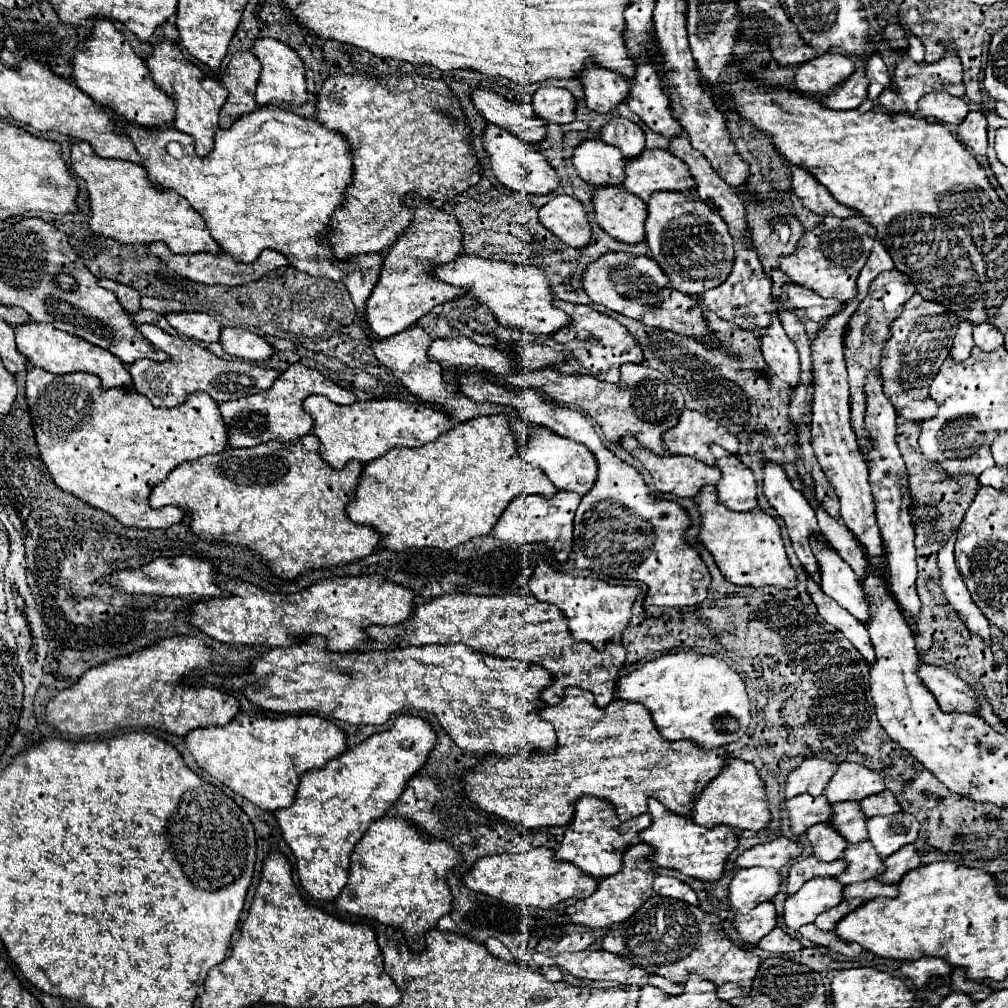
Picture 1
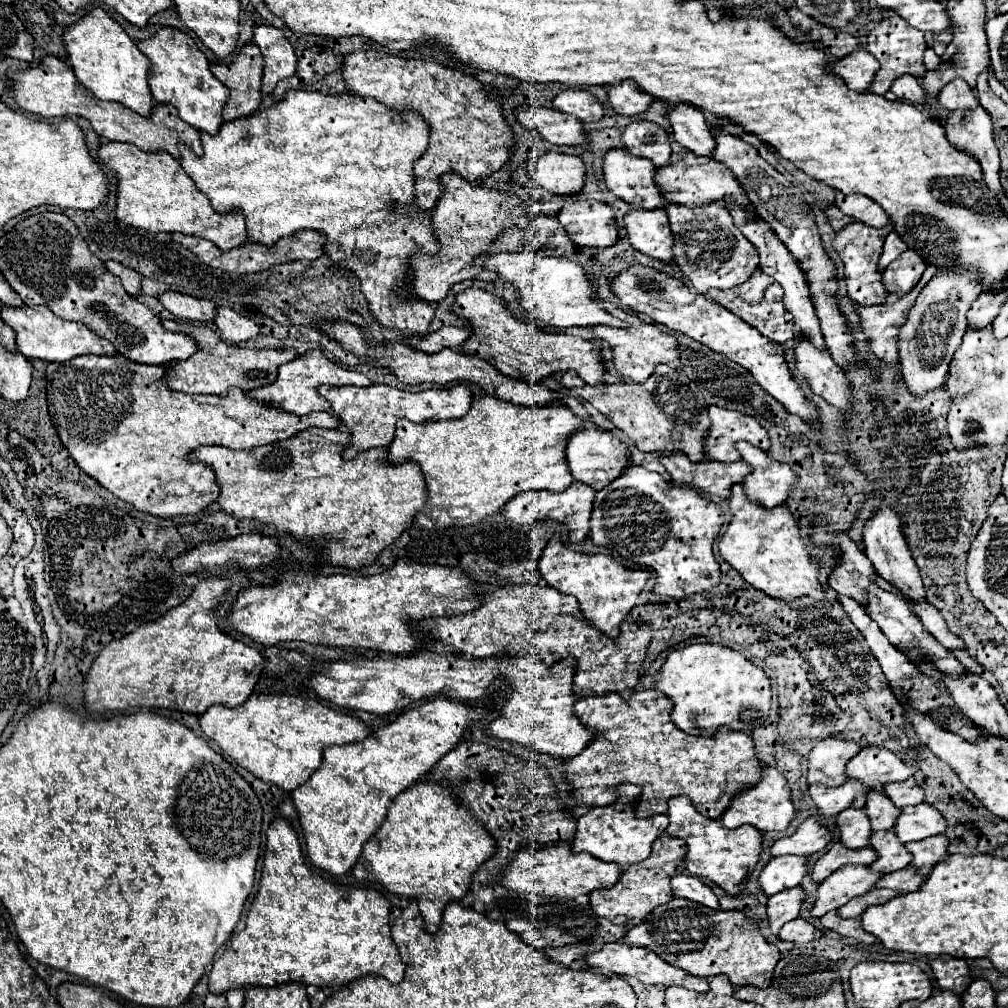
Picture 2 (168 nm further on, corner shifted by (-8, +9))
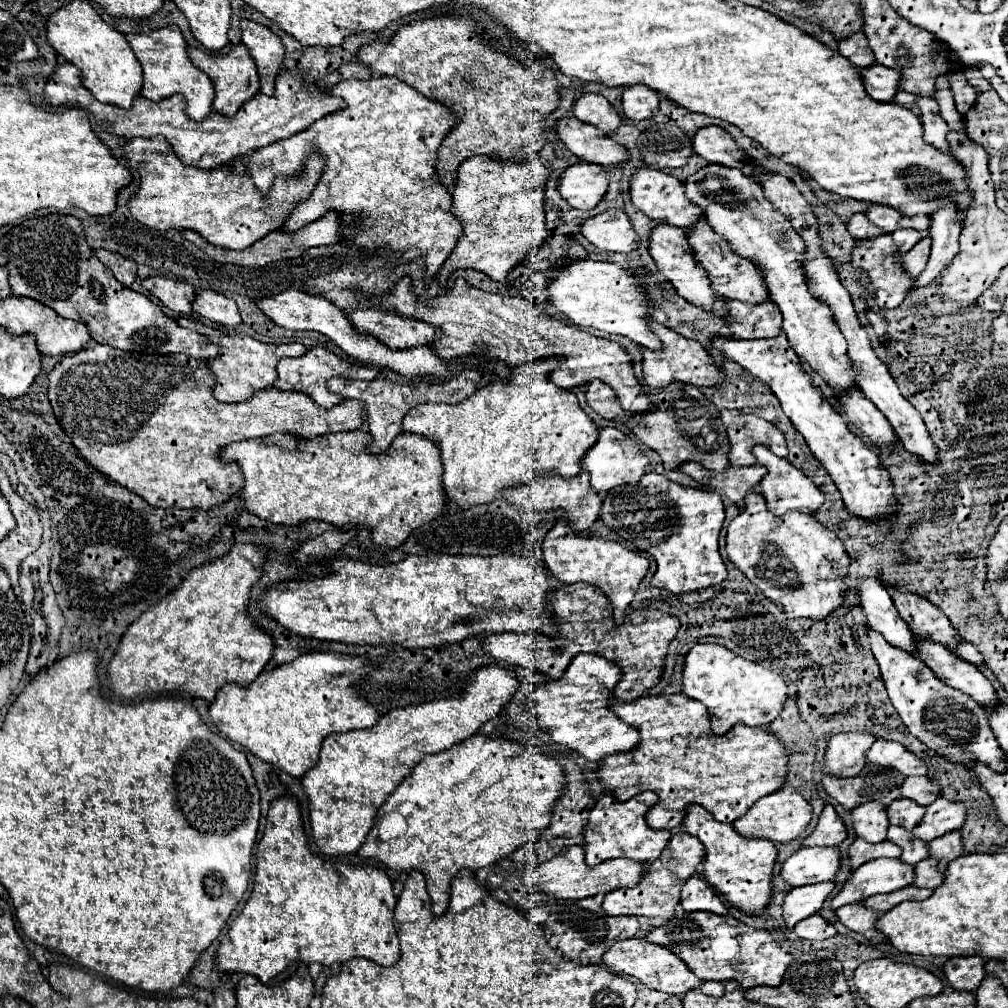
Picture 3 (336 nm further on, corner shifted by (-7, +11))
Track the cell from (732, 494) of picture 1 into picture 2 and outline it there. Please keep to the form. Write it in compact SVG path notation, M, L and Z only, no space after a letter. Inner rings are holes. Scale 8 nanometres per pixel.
M772 462L768 468L752 470L748 478L744 478L744 494L748 500L760 502L766 508L774 508L786 502L792 484L796 482L796 474L788 464Z

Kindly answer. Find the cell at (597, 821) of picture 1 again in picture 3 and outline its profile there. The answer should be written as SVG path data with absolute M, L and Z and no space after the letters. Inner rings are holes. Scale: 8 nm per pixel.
M611 792L603 794L589 814L589 826L585 830L585 862L595 866L611 858L631 858L639 862L657 860L673 836L669 830L653 830L645 822L647 810L657 802L659 796L655 792L643 792L627 802L619 802Z

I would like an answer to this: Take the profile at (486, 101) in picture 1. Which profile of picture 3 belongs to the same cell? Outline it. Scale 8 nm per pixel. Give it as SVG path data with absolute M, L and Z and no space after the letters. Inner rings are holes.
M577 118L559 120L555 132L563 144L583 162L593 162L599 166L621 166L629 160L625 146L613 142L609 136L599 132L599 128Z

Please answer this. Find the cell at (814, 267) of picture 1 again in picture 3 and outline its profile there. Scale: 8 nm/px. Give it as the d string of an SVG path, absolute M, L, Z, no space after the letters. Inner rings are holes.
M889 234L877 236L873 240L859 240L853 250L853 266L863 268L871 280L871 284L877 288L877 304L879 308L897 308L909 294L909 290L915 286L915 278L907 276L907 272L901 266L901 254L899 246L893 242Z

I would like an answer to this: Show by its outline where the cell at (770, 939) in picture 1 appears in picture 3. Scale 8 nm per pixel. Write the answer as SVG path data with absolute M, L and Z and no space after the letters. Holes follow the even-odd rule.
M813 914L809 918L805 918L803 922L799 922L793 932L799 936L799 938L807 938L807 940L825 940L825 938L831 938L837 934L837 928L833 924L829 924L823 916L819 914Z

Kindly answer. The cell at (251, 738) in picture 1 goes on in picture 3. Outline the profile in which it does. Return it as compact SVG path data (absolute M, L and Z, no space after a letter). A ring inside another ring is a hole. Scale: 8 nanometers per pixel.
M307 652L293 662L263 670L247 688L225 684L211 702L209 714L233 744L301 778L317 762L325 736L377 724L377 708L359 696L355 686L355 680L369 678L373 666L375 662L367 656Z

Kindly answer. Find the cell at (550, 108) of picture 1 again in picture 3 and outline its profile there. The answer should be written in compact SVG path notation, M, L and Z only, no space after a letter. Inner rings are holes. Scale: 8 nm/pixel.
M585 94L573 106L575 118L597 126L601 132L611 134L621 124L621 114L599 94Z

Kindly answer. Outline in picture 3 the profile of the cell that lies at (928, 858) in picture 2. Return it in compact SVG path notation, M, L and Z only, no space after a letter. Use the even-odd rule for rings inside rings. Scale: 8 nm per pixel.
M947 832L947 836L941 836L939 840L929 842L931 856L939 860L939 870L945 872L947 864L963 854L963 842L961 842L961 832Z

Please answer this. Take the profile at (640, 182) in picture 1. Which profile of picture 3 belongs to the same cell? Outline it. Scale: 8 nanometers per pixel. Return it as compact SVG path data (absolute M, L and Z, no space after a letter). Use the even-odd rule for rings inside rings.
M711 164L689 176L685 182L685 192L691 202L703 208L709 218L709 226L725 236L739 256L755 260L763 268L765 288L769 290L771 300L779 304L783 314L783 330L787 332L789 344L799 358L803 358L835 392L845 392L847 388L857 386L857 372L849 362L847 342L831 316L831 308L827 308L821 300L815 300L807 288L807 280L803 280L803 260L807 260L803 238L795 232L787 216L773 210L761 184L737 168Z

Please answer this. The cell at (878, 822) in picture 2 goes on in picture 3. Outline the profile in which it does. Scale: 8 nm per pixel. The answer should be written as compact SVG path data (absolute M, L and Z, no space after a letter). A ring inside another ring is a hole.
M901 798L901 800L895 800L889 808L889 822L891 824L897 824L897 826L903 826L907 830L915 828L915 824L919 824L919 820L923 820L923 806L907 800L907 798Z

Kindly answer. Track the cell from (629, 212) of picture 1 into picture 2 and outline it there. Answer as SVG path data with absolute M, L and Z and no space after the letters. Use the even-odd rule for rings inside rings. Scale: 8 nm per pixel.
M636 210L624 216L624 228L630 244L646 256L670 262L672 260L672 232L666 212L660 210Z

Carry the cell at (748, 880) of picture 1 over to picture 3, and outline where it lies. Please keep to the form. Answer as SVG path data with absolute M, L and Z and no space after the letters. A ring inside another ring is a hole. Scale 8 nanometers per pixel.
M801 848L783 864L783 880L791 886L807 886L833 880L841 866L837 848Z

